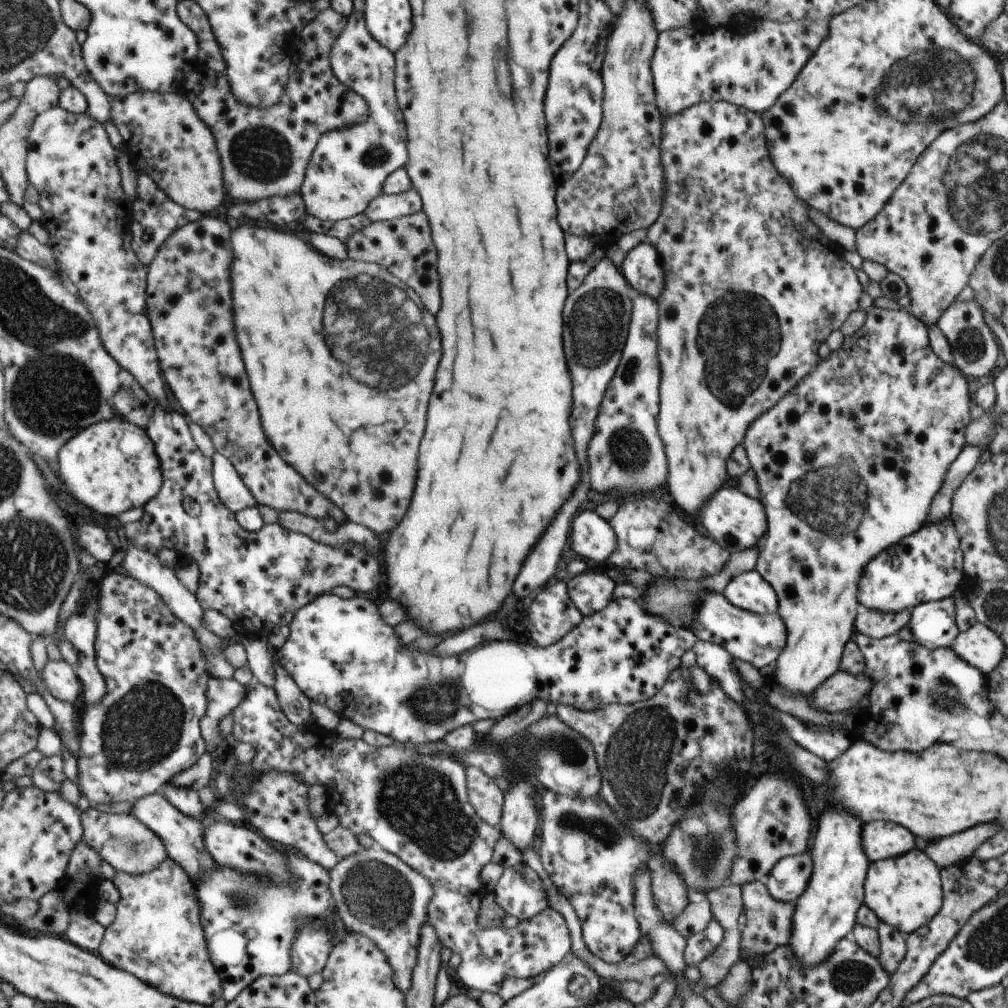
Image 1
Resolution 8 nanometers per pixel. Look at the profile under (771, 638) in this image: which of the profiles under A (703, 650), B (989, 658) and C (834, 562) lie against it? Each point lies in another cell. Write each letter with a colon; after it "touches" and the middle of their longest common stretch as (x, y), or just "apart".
A: touches (716, 644)
B: apart
C: touches (786, 633)

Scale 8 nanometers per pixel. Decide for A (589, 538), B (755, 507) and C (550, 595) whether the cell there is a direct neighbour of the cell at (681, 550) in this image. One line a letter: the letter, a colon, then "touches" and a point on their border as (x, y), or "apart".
A: touches (615, 538)
B: touches (719, 545)
C: apart

